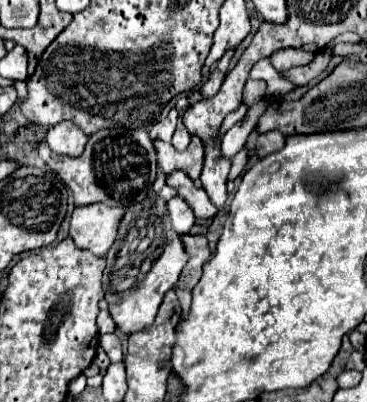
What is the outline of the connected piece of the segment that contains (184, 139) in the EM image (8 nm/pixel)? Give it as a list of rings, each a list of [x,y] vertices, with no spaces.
[[[186,128],[176,130],[176,132],[174,132],[174,138],[172,138],[172,146],[174,146],[176,150],[186,150],[188,144],[190,144],[190,134],[188,134],[188,130],[186,130]]]

